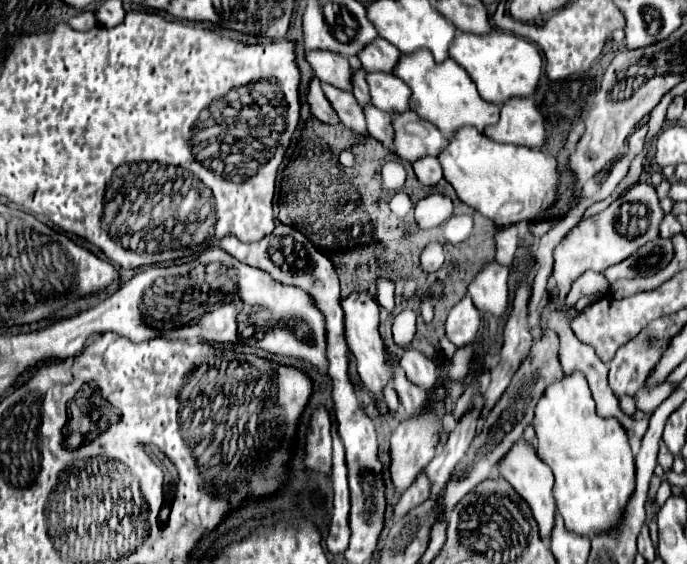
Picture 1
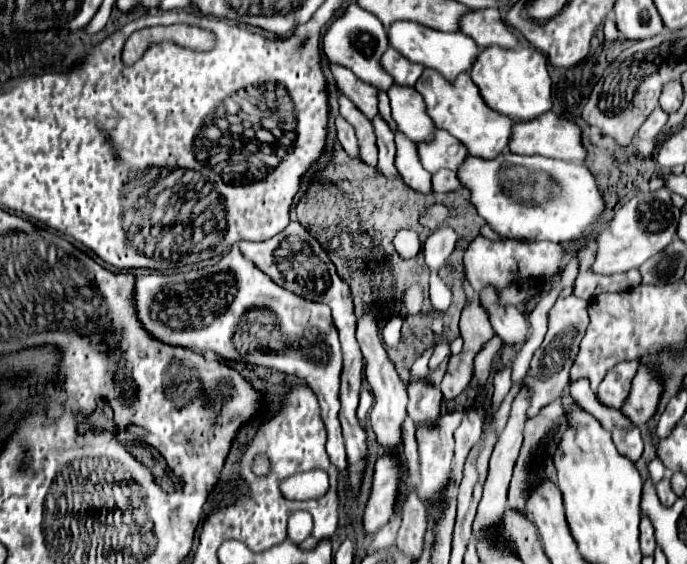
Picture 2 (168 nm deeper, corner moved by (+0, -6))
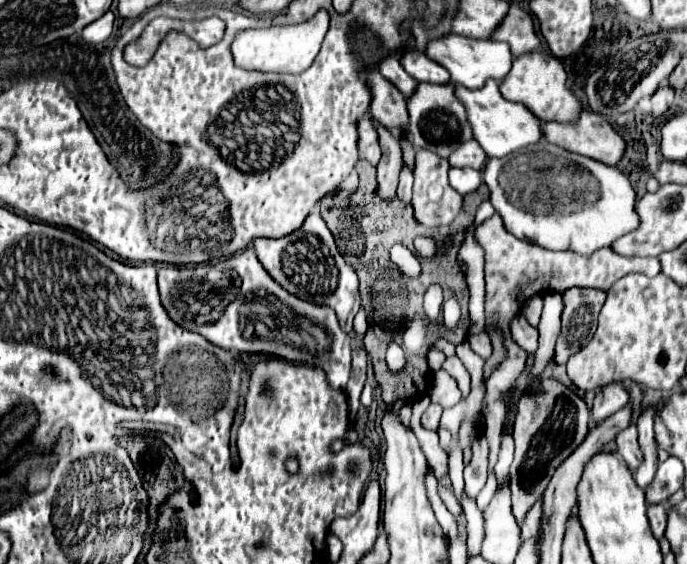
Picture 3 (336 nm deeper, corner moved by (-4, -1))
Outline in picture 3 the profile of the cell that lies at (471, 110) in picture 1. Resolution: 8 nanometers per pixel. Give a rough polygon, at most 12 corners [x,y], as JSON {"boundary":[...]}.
{"boundary":[[496,81],[456,85],[488,157],[538,143],[542,121]]}

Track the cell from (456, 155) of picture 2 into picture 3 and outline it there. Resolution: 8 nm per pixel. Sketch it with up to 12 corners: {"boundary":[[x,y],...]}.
{"boundary":[[466,141],[450,157],[452,167],[482,171],[486,153],[476,141]]}

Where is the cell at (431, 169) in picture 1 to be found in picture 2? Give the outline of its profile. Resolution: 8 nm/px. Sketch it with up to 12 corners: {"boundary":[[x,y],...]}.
{"boundary":[[438,170],[432,174],[434,192],[460,188],[456,172]]}

